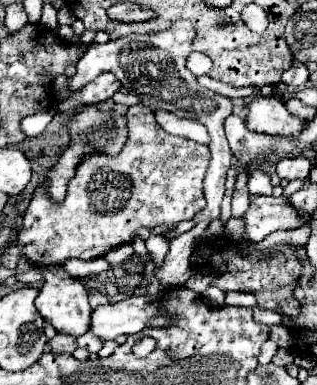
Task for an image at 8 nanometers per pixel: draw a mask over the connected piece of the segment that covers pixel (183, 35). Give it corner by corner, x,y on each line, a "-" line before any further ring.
176,22
172,28
154,32
154,34
130,34
118,40
110,40
106,44
90,44
84,52
84,56
76,64
76,76
70,78
70,92
80,90
88,82
92,82
102,72
112,72
122,86
140,98
140,104
148,106
152,112
166,110
176,114
178,118
194,118
200,124
208,128
210,134
210,166
204,178
204,194
206,194
206,208
196,212
192,218
196,226
188,230
186,234
180,234
170,242
170,252
162,262
162,268
154,270
156,278
162,282
162,286
184,286
188,276
192,274
190,268
190,254
194,252
194,242
200,240
200,234
208,228
208,224
220,216
220,202
224,196
224,182
226,172
230,168
232,150
228,146
228,140
224,136
224,120
232,114
232,102
230,98
224,98
212,90
206,90
198,84
196,76
186,68
186,58
190,54
190,44
194,40
194,28
190,22

